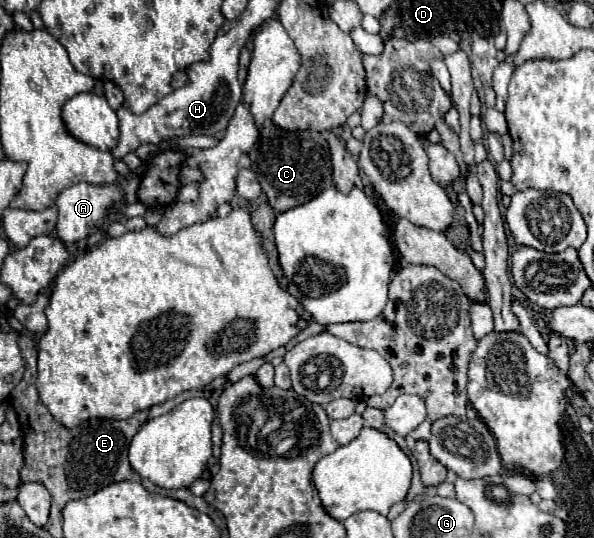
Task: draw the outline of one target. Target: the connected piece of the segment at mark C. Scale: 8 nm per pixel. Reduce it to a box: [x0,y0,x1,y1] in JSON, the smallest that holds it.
[248,119,332,213]

